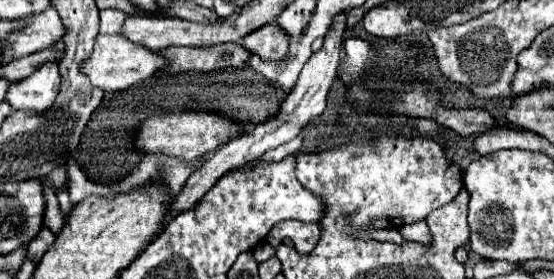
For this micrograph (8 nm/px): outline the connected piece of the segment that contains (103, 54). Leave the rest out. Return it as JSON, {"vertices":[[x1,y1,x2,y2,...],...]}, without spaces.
{"vertices":[[97,34,91,58,83,60,81,72,85,76,89,76,91,84,101,88,103,92,121,92,121,90,131,88,133,84,139,84,139,82,151,78,153,74,157,74,163,68,163,64,165,64,165,60,161,56,157,56,155,52,151,52,143,46,129,42,121,34,113,34,113,36]]}

